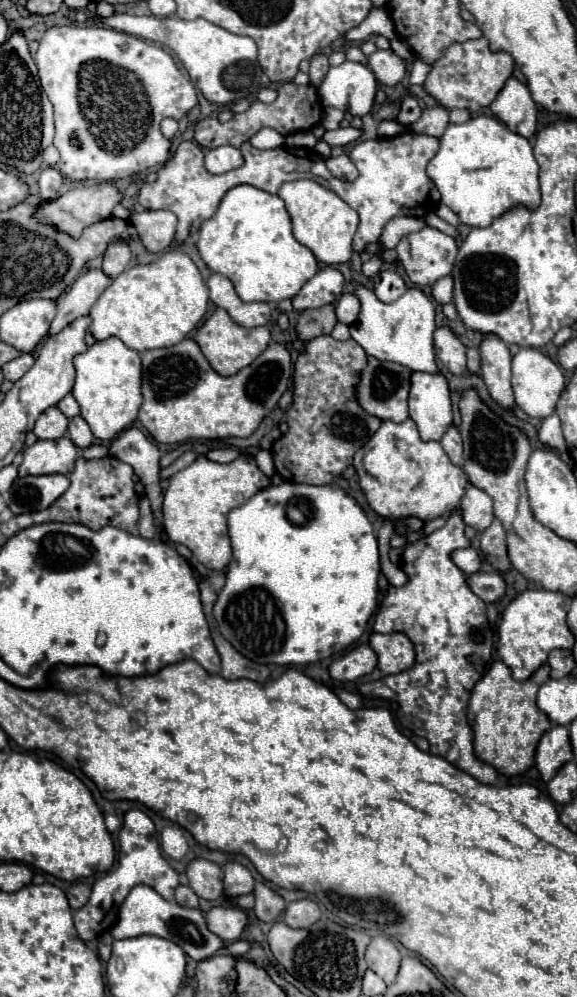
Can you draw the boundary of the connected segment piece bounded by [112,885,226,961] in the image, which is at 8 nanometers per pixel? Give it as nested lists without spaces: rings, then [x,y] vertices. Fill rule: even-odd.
[[[138,885],[130,891],[130,895],[120,907],[120,923],[112,929],[114,939],[126,939],[134,935],[158,935],[170,939],[178,943],[184,949],[184,953],[196,961],[202,961],[226,947],[226,941],[208,929],[204,913],[200,909],[188,909],[178,903],[166,901],[152,887],[146,885]]]

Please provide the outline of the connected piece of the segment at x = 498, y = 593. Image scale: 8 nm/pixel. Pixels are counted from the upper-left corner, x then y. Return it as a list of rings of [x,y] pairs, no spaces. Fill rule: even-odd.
[[[478,571],[468,577],[468,585],[484,603],[498,603],[506,593],[506,581],[498,571]]]

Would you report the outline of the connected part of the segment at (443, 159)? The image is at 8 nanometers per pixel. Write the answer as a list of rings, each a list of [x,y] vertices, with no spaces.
[[[478,115],[478,117],[468,119],[462,125],[450,123],[440,137],[438,153],[430,159],[426,173],[438,187],[442,195],[442,203],[448,205],[460,217],[460,221],[470,227],[488,227],[496,217],[500,217],[502,213],[506,213],[508,209],[516,205],[536,209],[540,203],[538,163],[532,155],[530,141],[518,133],[512,133],[494,115]]]

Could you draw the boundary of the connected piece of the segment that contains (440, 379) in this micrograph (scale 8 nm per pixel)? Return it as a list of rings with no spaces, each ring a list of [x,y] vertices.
[[[414,371],[410,375],[408,405],[422,441],[440,441],[452,423],[452,401],[446,377],[440,371]]]

